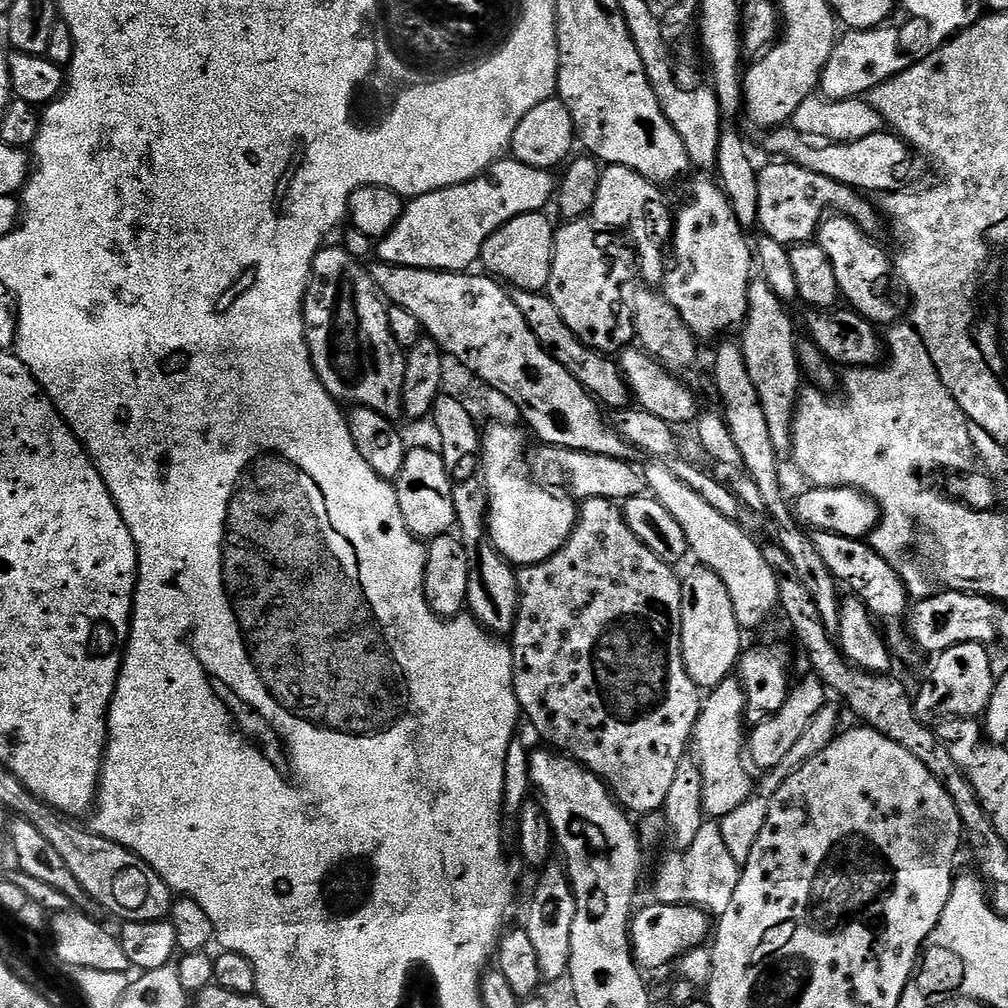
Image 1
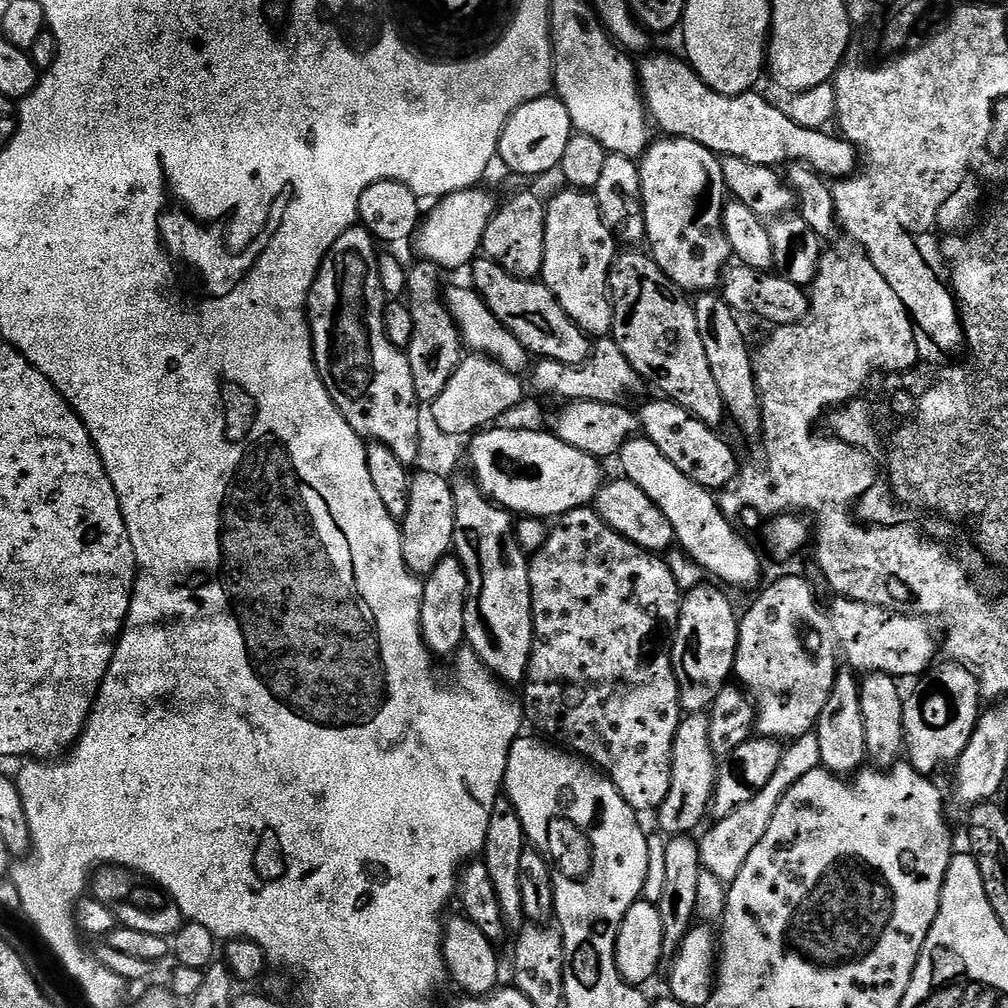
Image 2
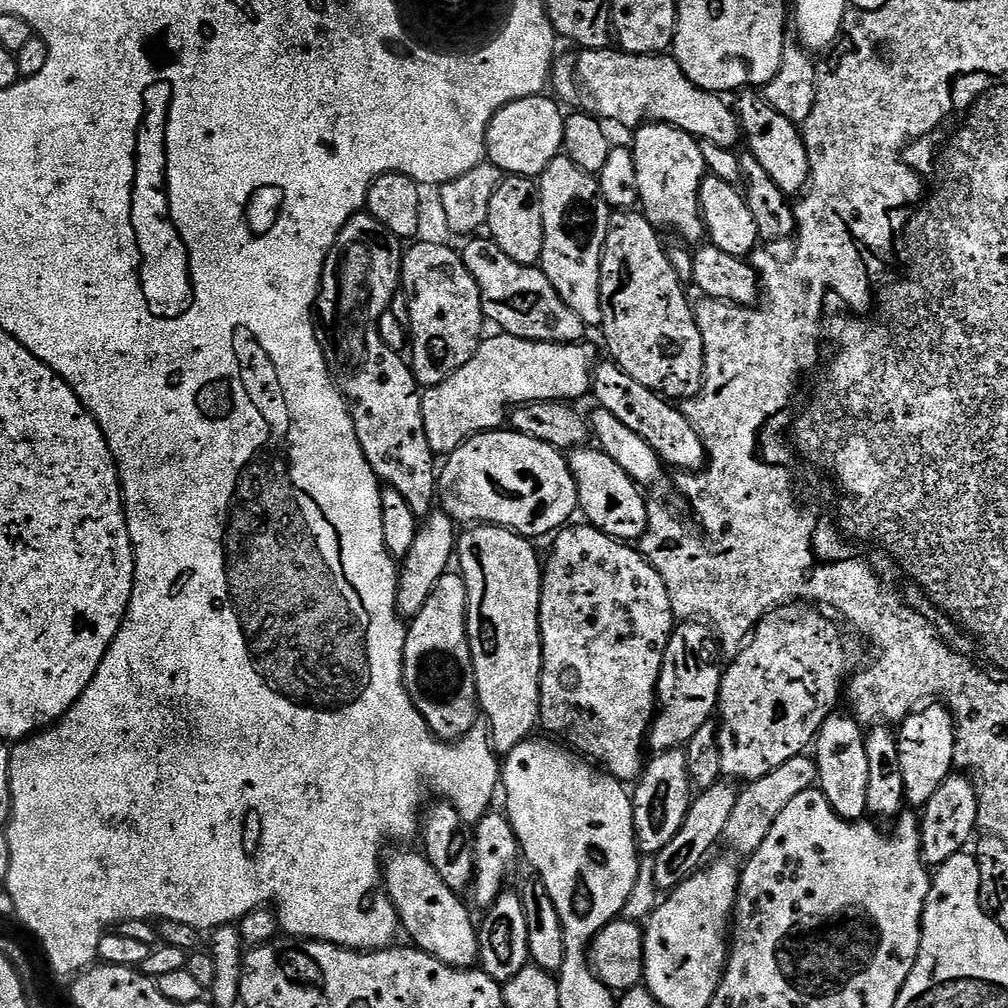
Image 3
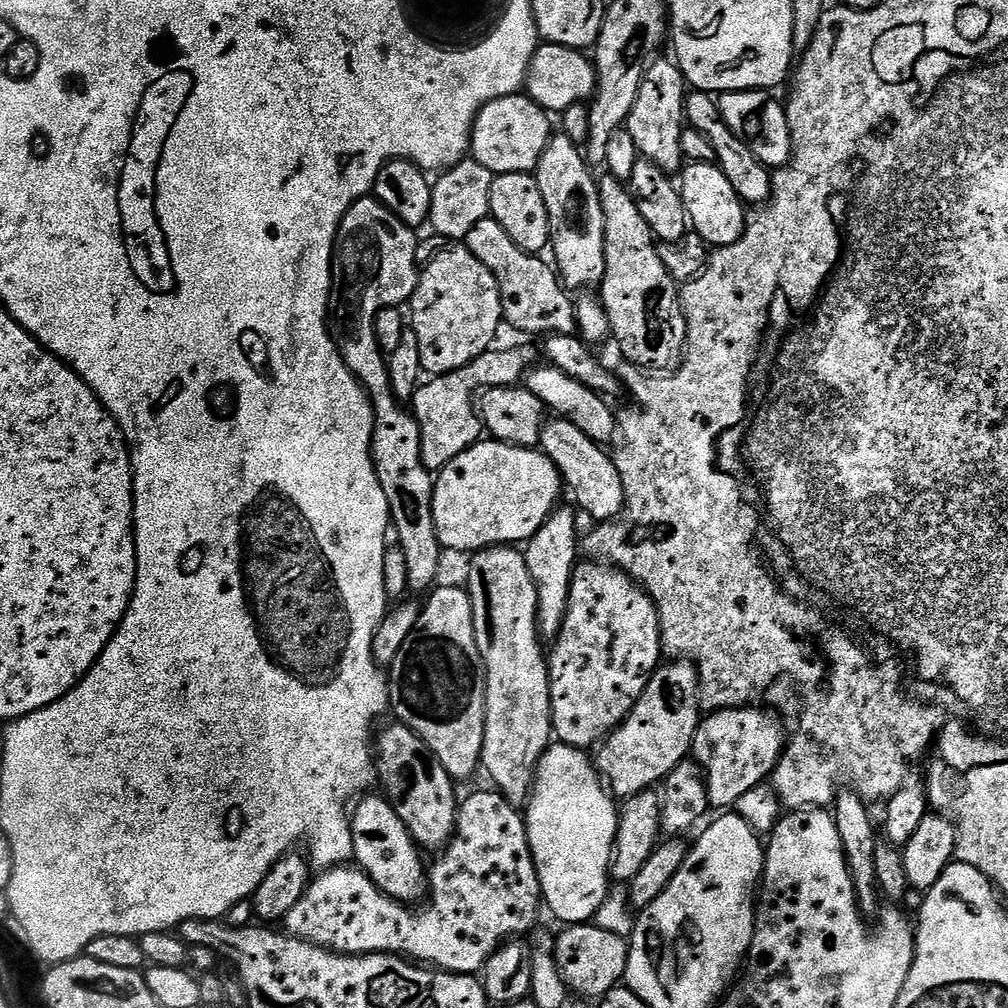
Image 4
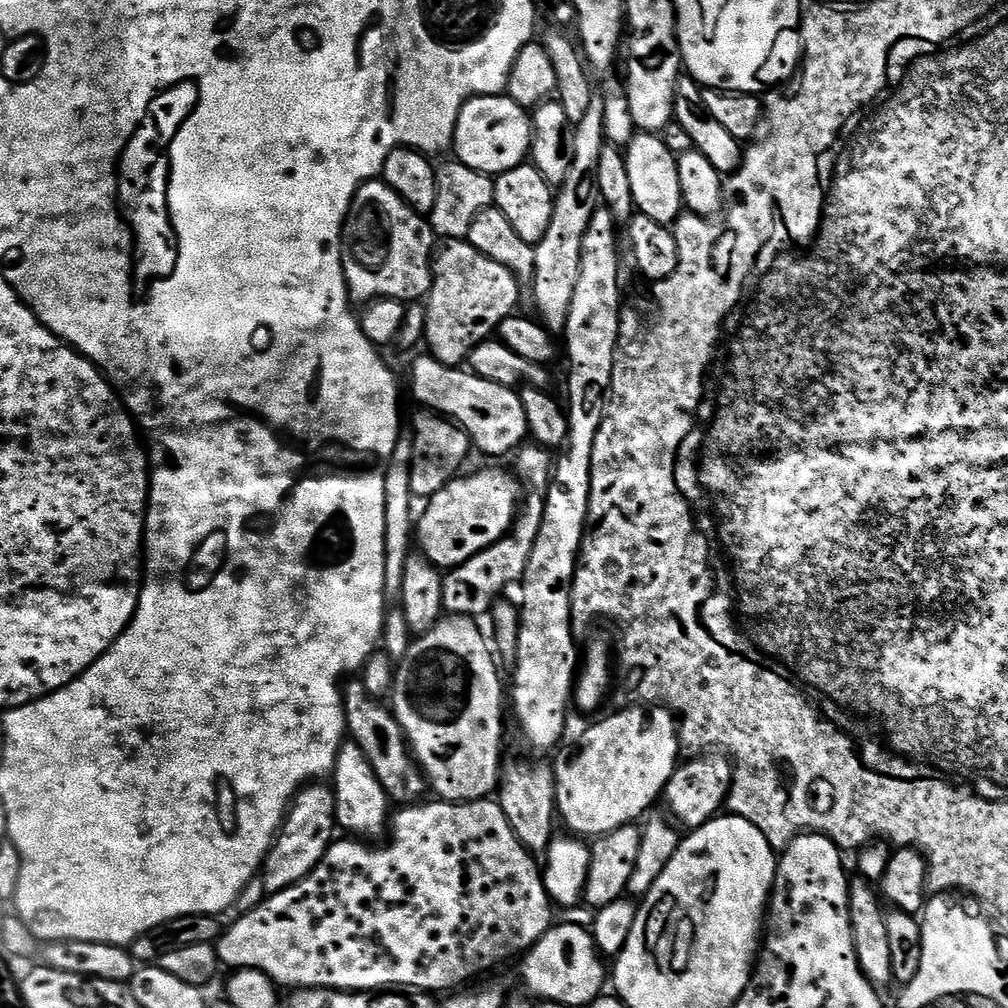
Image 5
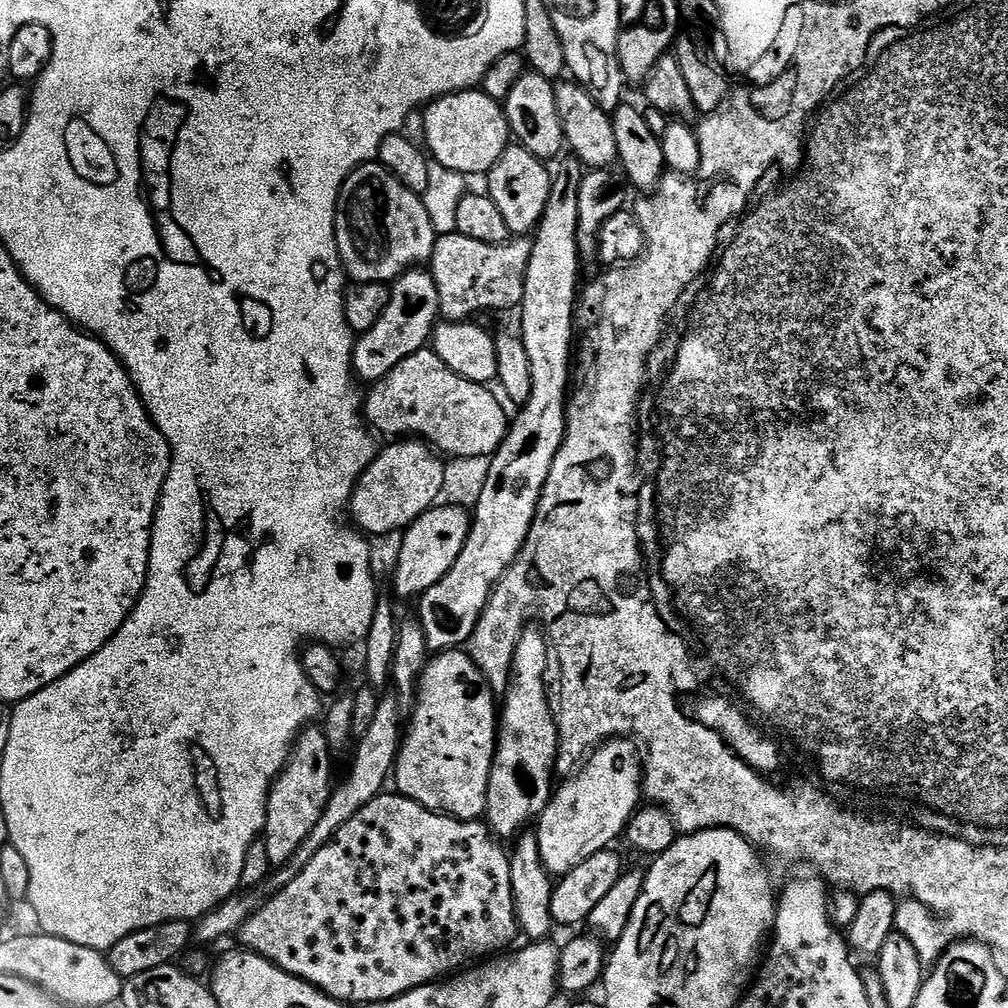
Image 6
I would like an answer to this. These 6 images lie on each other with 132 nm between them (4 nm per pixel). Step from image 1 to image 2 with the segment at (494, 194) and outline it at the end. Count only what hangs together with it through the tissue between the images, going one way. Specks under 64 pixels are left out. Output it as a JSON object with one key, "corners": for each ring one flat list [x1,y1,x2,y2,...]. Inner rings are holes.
{"corners":[[483,187,467,188,461,192,455,192,443,197,431,211,423,217,418,229,418,241,420,240,420,252,425,261,436,265,441,270,447,268,467,269,472,261,477,259,478,253,484,247,484,235,486,226,490,226,490,218,496,212,498,200,495,200,488,192,483,192]]}

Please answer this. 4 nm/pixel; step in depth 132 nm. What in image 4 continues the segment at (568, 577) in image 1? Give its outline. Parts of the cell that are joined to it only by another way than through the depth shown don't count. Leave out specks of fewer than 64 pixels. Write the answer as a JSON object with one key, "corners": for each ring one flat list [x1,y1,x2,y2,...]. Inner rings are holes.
{"corners":[[604,562,577,563,568,595,564,625,550,648,548,685,552,703,552,731,555,739,574,748,591,749,623,724,646,690,650,678,662,663,660,619,656,604,632,577]]}

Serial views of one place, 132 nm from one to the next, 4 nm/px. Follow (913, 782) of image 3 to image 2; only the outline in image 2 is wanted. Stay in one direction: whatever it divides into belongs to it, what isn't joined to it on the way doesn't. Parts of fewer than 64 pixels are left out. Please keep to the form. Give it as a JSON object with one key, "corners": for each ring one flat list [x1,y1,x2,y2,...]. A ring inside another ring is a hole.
{"corners":[[943,661,918,681,918,686,905,697,903,730,908,762,916,772,927,776,944,764,955,763,972,737,982,711,982,693,970,668,959,661]]}

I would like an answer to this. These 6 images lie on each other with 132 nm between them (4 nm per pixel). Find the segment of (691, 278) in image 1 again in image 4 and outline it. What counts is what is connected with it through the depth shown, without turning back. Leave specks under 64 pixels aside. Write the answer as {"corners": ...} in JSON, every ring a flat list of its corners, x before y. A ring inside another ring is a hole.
{"corners":[[653,59,645,70,638,98,634,102,634,110,630,110,626,127,643,159,656,164,667,174,676,174,685,163,682,154,682,134,686,124,684,114,686,81,677,63,671,59,668,59,669,61,660,59]]}

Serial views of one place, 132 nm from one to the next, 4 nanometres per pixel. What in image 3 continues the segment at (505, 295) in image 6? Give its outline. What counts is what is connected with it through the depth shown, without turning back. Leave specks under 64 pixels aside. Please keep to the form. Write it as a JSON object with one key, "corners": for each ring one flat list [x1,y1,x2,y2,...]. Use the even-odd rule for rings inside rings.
{"corners":[[416,242,404,253,404,261,400,267,402,291,409,298,410,308,410,367,416,376,416,383,421,389,438,386,438,382,446,382,454,370,466,366,470,358,478,350,481,340,485,339,486,321,482,310,482,298,478,290,478,282,466,270,463,255,447,244,434,246,433,243]]}

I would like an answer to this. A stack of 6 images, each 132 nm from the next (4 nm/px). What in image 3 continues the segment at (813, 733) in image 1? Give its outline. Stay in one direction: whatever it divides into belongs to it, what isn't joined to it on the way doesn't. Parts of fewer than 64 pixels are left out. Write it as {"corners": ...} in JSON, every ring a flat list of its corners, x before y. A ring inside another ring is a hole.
{"corners":[[806,754,795,756,790,761,772,771,763,778,749,783,743,787,737,795,734,812,730,816,724,831,725,845,729,845,734,851,749,856,762,846,770,832,771,826,778,818,778,814,786,808,791,799,804,793,819,781,815,759]]}

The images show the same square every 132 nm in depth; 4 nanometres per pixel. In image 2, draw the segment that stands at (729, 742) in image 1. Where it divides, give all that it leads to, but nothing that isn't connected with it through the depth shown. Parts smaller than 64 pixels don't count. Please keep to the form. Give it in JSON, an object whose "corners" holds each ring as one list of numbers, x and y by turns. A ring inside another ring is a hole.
{"corners":[[688,714,683,717,676,731,672,747,672,777,670,794,658,809,659,831,665,837,687,836,709,815,712,791,716,789,718,758,708,745,708,717,704,714]]}

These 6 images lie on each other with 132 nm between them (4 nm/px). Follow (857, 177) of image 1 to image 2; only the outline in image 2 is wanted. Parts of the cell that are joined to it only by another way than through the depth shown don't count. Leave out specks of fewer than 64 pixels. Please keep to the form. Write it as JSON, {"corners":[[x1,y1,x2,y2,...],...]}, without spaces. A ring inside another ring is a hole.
{"corners":[[647,56,638,64,640,90,651,123,659,131,661,128,665,137,693,140,721,157,742,158,747,164,761,164,767,168,776,168,783,160,807,164,832,182,857,175,858,149,849,140,836,134,831,136,828,130,790,122,779,103,771,104,756,90,736,96,716,93,688,60,680,56,680,60,676,56]]}

